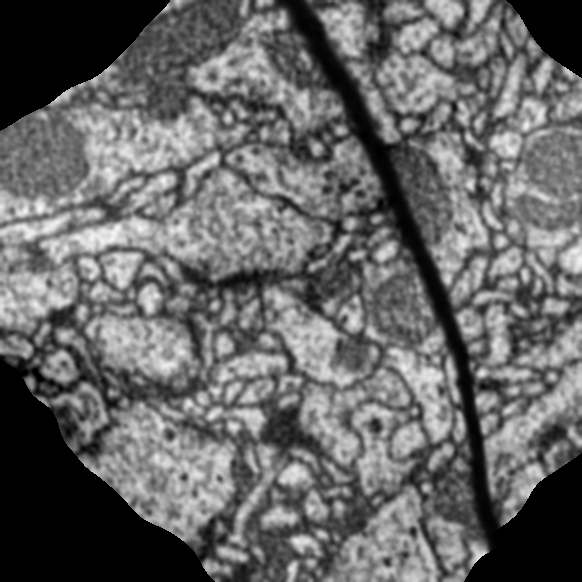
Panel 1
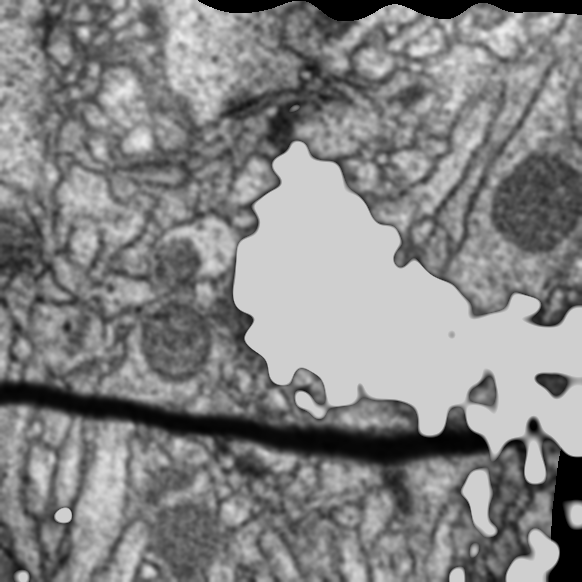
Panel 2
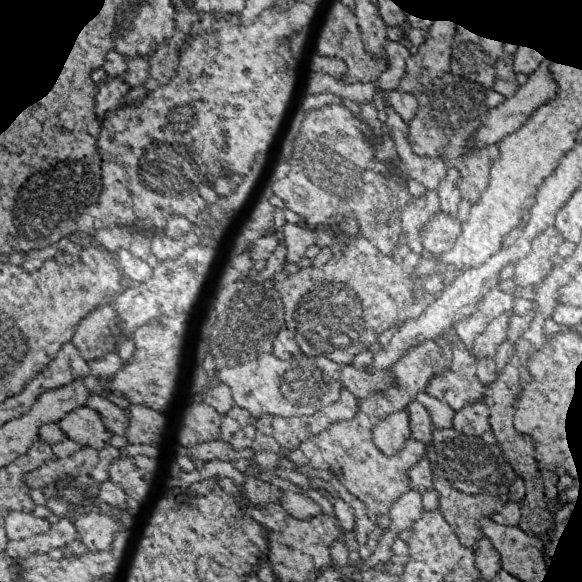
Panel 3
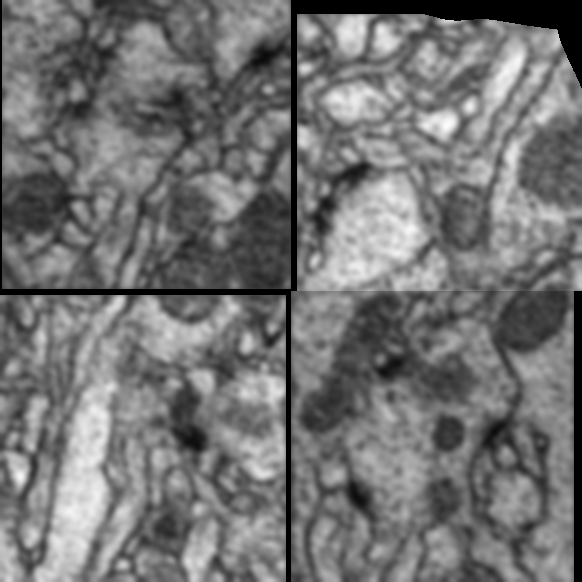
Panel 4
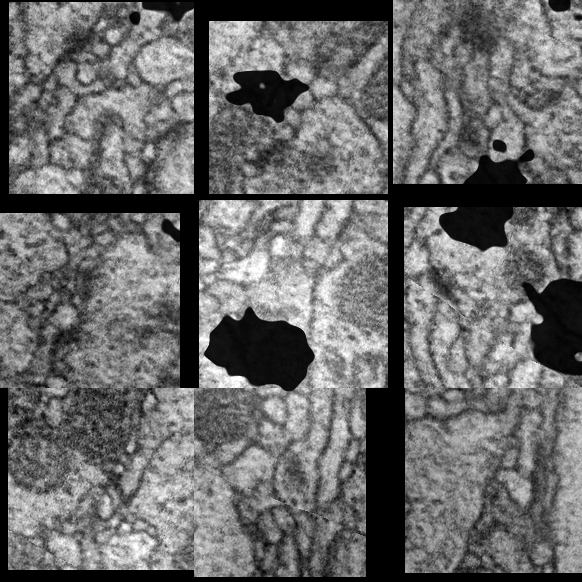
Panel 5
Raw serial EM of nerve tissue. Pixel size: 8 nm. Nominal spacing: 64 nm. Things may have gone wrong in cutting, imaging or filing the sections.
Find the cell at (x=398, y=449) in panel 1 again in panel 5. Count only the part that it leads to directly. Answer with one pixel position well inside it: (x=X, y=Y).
(x=299, y=420)

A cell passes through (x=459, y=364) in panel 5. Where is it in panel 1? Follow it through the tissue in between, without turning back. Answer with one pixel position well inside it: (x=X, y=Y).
(x=410, y=36)

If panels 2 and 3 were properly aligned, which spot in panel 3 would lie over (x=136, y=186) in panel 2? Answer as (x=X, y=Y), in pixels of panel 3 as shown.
(x=316, y=469)

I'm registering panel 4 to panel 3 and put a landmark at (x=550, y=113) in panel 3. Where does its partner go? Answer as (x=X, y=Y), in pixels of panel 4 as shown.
(x=75, y=557)

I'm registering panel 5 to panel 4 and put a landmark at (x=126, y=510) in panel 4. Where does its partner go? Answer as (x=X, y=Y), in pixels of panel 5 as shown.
(x=426, y=124)

